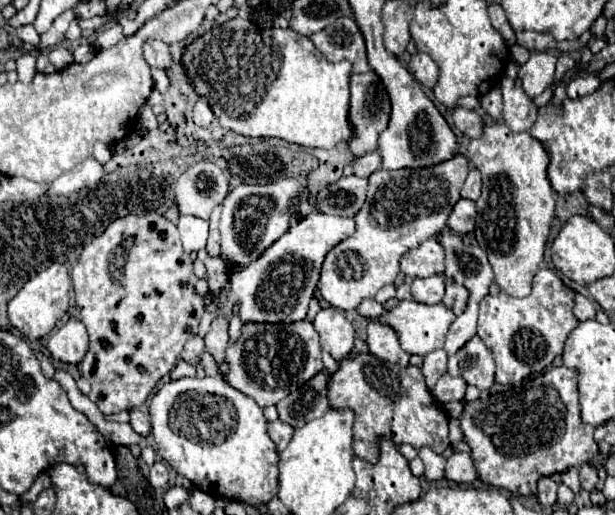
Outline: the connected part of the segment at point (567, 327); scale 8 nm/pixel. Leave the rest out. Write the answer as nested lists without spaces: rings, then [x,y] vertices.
[[[540,269],[534,275],[532,293],[528,297],[518,299],[518,297],[510,297],[506,293],[498,293],[498,295],[486,295],[480,301],[480,317],[478,317],[476,335],[486,343],[486,347],[490,347],[490,351],[494,355],[496,383],[520,385],[524,377],[528,377],[532,373],[540,373],[548,365],[552,365],[554,357],[562,353],[568,333],[578,325],[578,319],[572,313],[572,305],[574,305],[574,291],[568,289],[552,269]]]

